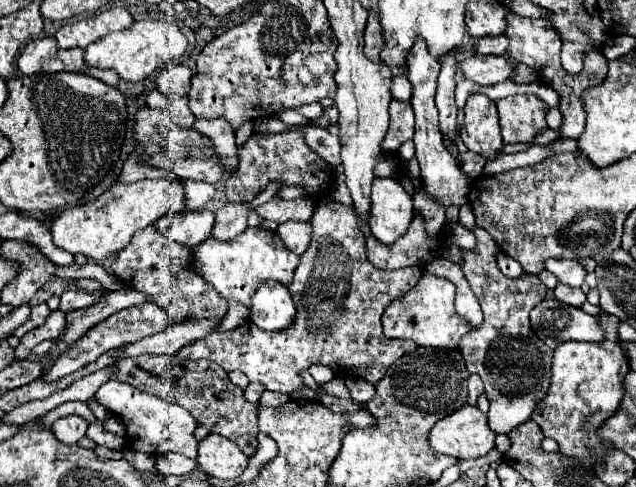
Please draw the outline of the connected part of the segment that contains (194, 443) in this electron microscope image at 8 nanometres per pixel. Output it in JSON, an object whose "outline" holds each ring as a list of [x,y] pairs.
{"outline":[[[110,380],[102,384],[96,392],[96,398],[124,422],[126,438],[130,440],[132,450],[144,452],[148,456],[178,452],[192,460],[198,458],[198,440],[194,438],[194,430],[198,428],[198,424],[192,414],[188,414],[188,410],[184,410],[182,406],[146,394],[120,380]]]}

